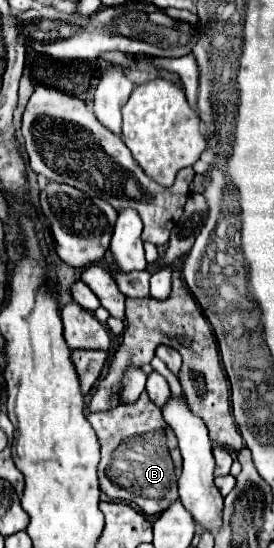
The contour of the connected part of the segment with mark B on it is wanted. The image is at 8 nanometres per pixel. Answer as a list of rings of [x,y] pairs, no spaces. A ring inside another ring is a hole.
[[[147,392],[139,396],[137,402],[127,406],[117,406],[113,410],[101,412],[101,414],[89,414],[87,420],[91,422],[99,444],[101,444],[101,462],[99,462],[99,484],[101,490],[111,500],[125,500],[135,502],[137,498],[147,498],[157,502],[157,514],[163,512],[173,500],[177,500],[177,472],[181,470],[181,456],[177,450],[177,438],[169,426],[165,426],[165,420],[161,418],[161,410],[149,400]]]

